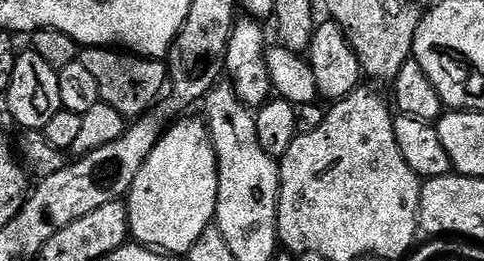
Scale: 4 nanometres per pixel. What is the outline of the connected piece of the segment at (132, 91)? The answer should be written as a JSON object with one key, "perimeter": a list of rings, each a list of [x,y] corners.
{"perimeter":[[[83,48],[78,61],[97,81],[101,102],[122,113],[125,119],[137,119],[150,111],[168,83],[167,64],[163,60],[146,59],[115,48]]]}

